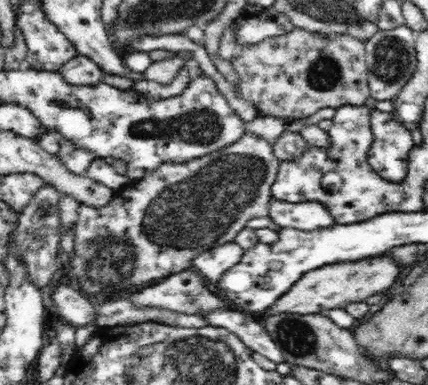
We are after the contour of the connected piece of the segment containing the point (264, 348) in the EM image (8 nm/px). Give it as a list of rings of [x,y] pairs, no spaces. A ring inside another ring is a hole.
[[[227,308],[205,311],[201,317],[211,326],[230,330],[253,352],[265,356],[274,366],[285,361],[280,348],[269,336],[262,322],[259,324],[238,310]]]

